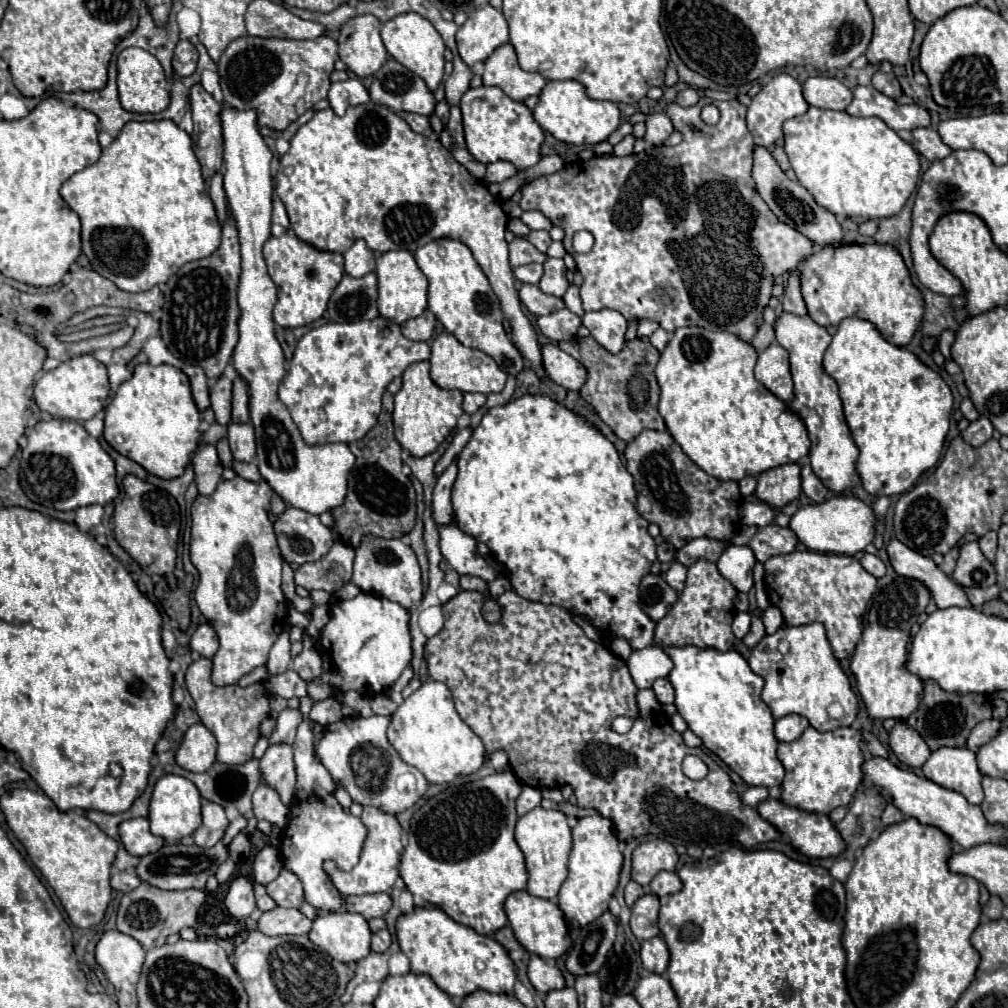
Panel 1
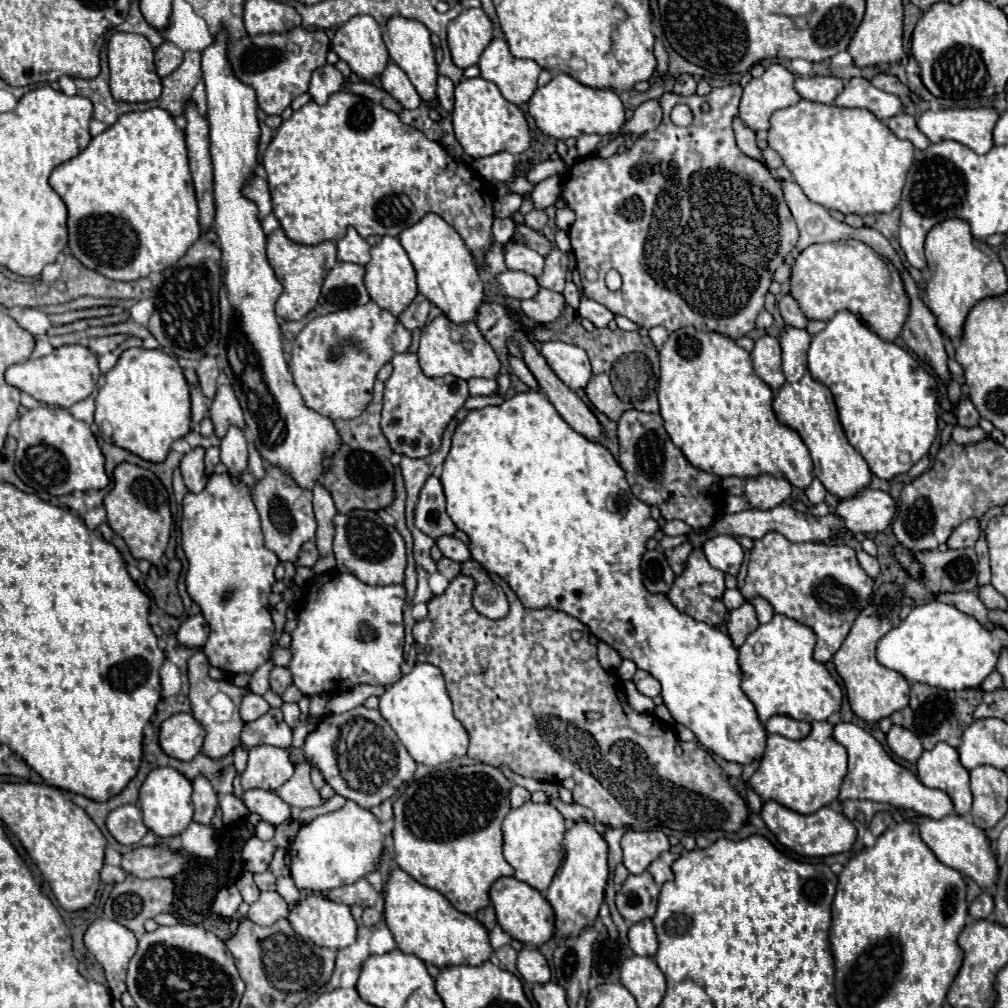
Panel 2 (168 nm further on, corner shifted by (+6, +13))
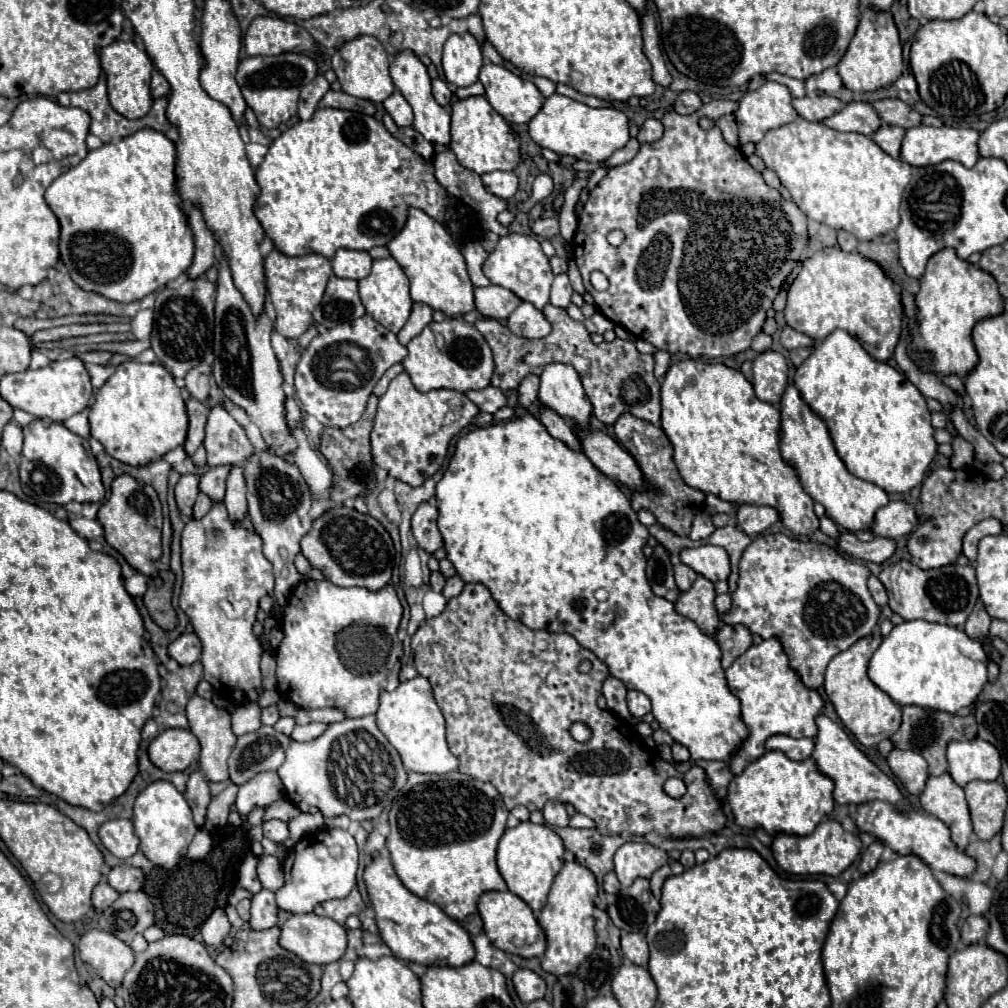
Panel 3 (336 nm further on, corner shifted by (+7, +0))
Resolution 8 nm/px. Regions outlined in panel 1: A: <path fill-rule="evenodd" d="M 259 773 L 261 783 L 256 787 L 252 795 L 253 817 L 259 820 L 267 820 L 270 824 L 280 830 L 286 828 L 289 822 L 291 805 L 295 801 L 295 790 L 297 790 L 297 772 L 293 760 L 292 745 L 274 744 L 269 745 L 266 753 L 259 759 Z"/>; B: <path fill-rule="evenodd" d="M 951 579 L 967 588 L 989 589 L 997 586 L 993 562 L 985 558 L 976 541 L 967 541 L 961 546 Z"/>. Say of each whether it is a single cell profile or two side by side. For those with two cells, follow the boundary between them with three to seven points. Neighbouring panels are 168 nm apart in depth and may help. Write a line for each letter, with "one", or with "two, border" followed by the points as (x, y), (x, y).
A: two, border (261, 783), (269, 785), (288, 807)
B: one

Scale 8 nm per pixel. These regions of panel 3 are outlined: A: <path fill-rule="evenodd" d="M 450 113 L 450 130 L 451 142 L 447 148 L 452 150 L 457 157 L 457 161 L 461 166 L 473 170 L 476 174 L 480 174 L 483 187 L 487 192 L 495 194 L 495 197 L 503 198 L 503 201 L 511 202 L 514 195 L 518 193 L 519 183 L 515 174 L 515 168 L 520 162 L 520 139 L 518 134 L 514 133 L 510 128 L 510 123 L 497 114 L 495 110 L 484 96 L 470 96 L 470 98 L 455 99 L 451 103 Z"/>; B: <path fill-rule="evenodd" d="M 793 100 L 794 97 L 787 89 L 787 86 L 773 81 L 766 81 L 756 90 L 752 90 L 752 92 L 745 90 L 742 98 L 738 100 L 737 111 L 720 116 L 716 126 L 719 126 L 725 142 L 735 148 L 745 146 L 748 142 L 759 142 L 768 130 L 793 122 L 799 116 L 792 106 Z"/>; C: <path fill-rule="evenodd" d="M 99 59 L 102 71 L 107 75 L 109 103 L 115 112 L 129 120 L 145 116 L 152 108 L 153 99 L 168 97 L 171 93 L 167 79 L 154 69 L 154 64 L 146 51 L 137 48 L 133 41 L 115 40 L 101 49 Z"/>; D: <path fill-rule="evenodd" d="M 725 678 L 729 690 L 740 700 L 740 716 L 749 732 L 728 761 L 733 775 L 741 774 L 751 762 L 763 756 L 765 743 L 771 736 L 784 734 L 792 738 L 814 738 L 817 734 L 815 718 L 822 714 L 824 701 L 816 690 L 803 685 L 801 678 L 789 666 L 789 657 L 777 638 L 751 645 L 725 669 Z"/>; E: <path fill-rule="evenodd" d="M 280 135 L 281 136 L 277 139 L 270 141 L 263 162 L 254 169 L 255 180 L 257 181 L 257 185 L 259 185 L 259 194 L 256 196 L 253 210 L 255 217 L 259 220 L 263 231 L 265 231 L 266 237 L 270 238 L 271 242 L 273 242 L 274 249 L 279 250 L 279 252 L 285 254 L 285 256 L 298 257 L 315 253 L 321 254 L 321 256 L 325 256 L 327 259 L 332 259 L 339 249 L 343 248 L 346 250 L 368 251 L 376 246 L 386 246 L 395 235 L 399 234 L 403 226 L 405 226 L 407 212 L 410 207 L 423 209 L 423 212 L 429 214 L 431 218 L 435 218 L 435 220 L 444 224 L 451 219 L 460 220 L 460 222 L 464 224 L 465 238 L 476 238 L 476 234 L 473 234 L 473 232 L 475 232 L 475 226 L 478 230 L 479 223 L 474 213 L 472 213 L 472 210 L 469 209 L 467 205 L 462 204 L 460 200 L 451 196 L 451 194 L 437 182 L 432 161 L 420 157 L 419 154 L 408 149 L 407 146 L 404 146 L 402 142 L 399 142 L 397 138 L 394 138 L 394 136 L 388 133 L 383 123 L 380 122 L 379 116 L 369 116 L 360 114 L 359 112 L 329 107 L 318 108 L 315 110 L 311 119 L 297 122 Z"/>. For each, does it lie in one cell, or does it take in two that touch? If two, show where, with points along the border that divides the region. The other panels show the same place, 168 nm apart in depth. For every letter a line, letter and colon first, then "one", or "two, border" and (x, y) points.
A: two, border (513, 171), (496, 169), (481, 175)
B: two, border (734, 113), (738, 143), (740, 145)
C: two, border (154, 69), (149, 79), (152, 99)
D: one
E: one

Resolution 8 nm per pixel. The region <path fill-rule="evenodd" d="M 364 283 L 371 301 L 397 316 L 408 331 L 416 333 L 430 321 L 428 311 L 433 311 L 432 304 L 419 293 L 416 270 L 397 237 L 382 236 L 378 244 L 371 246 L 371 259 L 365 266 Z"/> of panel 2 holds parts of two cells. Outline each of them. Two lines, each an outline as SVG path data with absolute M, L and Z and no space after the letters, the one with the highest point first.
M382 236L378 244L371 246L371 259L365 266L364 283L371 301L382 309L387 309L392 315L398 316L410 306L419 292L417 275L414 265L397 237Z
M418 292L410 306L404 309L397 318L408 331L416 333L430 321L431 315L428 317L430 309L433 311L431 302Z

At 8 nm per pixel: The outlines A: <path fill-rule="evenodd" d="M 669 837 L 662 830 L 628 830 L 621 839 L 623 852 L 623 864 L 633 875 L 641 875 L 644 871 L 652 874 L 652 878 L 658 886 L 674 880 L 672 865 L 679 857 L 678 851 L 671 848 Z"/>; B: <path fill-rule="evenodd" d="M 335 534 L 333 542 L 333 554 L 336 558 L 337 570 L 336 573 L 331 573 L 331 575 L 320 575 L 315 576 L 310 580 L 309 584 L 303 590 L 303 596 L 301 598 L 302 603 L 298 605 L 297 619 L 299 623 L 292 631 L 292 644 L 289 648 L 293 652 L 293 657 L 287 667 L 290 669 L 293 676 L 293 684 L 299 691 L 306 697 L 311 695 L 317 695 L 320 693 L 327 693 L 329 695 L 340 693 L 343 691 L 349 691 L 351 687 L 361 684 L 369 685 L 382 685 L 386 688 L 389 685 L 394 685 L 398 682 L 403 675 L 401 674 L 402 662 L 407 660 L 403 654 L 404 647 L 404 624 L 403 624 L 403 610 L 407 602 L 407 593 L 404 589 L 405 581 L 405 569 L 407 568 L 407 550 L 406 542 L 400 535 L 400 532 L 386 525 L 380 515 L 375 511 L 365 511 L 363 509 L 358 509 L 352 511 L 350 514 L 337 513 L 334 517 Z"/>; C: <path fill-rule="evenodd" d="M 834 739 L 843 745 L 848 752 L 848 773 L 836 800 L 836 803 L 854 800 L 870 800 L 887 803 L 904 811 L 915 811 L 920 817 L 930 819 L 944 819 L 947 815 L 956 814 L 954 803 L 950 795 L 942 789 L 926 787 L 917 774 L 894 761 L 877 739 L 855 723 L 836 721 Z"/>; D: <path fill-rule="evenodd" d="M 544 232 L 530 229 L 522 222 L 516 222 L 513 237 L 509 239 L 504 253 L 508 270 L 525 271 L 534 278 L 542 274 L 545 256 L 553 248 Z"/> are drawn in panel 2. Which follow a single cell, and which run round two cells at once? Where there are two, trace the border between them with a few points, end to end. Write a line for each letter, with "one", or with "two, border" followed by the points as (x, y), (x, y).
A: two, border (672, 849), (662, 852), (647, 869)
B: two, border (336, 572), (349, 572), (362, 581), (373, 585), (392, 583), (402, 585)
C: one
D: two, border (508, 243), (516, 242), (523, 244), (544, 256)

